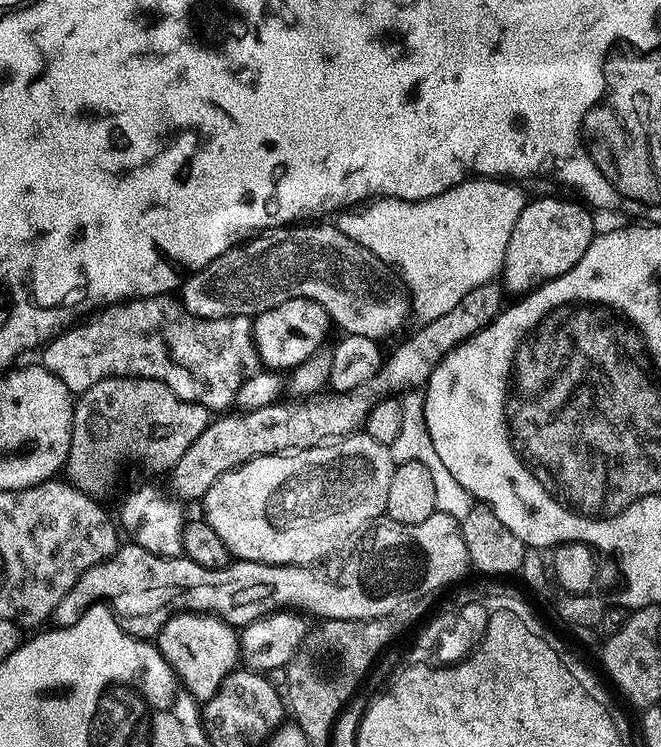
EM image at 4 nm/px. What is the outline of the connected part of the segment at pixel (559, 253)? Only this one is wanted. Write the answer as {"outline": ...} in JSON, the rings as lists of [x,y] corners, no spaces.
{"outline":[[[556,196],[529,199],[525,203],[522,214],[518,214],[518,222],[514,222],[514,234],[510,234],[510,246],[502,269],[502,282],[509,293],[531,292],[539,284],[566,274],[566,270],[573,268],[578,258],[586,254],[596,232],[592,212],[580,204],[559,200]]]}

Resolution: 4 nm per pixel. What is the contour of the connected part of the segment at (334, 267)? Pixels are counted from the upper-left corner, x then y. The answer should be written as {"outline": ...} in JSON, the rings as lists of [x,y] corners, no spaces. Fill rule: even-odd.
{"outline":[[[308,222],[303,226],[274,228],[251,237],[243,246],[226,250],[226,254],[214,258],[214,262],[204,268],[195,269],[183,281],[178,292],[180,303],[190,314],[209,320],[227,316],[255,318],[266,310],[282,306],[282,302],[287,300],[313,300],[328,311],[331,323],[338,324],[341,333],[383,341],[383,336],[398,331],[404,318],[409,317],[409,297],[394,279],[393,269],[383,264],[374,254],[370,254],[366,246],[358,246],[358,242],[346,238],[346,234],[339,232],[331,223],[324,223],[328,222]]]}

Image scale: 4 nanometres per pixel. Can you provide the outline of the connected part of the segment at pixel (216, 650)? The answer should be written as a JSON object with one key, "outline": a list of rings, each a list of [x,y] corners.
{"outline":[[[206,612],[176,613],[160,627],[160,631],[154,637],[154,643],[177,676],[182,679],[188,692],[198,702],[206,702],[214,698],[224,679],[237,671],[242,660],[237,629],[220,617]]]}

